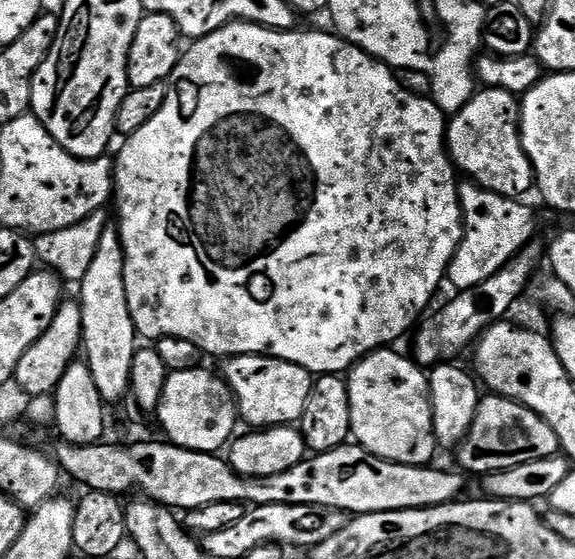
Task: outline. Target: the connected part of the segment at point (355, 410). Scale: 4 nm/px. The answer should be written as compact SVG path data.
M394 348L378 349L368 357L362 357L346 378L349 387L349 407L351 408L351 436L363 449L368 449L386 461L402 465L431 465L437 446L433 431L433 407L431 392L427 382L428 374L416 365L410 356L402 357L394 353Z

